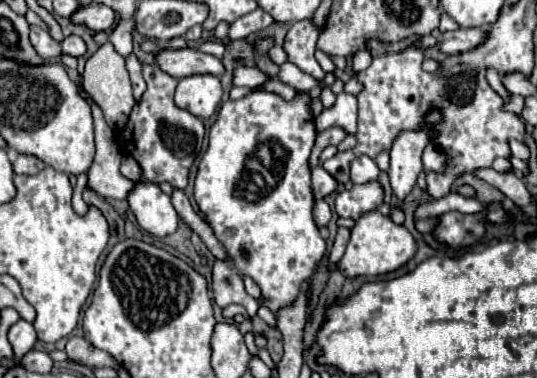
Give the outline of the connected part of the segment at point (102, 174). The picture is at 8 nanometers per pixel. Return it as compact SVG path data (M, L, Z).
M79 90L85 100L91 102L91 112L95 120L95 160L89 168L89 182L87 186L93 188L97 194L113 200L125 200L129 188L133 188L135 182L123 178L119 174L119 146L115 140L113 130L107 126L105 116L101 108L83 92Z

